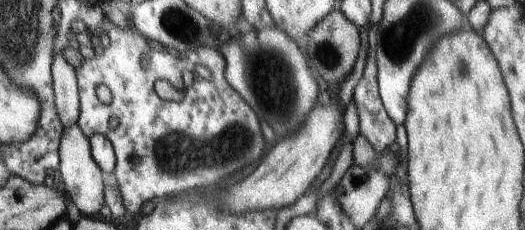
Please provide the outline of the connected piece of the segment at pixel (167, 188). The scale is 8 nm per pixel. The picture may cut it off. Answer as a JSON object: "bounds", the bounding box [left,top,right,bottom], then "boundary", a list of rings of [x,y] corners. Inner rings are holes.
{"bounds":[74,16,264,214],"boundary":[[[107,16],[105,17],[104,22],[102,22],[101,31],[106,32],[110,37],[110,46],[104,49],[104,54],[102,54],[102,56],[90,59],[85,58],[82,60],[82,66],[74,69],[79,86],[80,101],[80,112],[76,122],[78,126],[80,126],[80,130],[82,130],[82,134],[84,134],[86,138],[89,139],[94,134],[104,134],[104,136],[106,136],[106,138],[108,138],[112,143],[112,146],[115,149],[114,176],[116,176],[118,183],[117,187],[120,189],[120,194],[126,211],[132,212],[132,214],[140,212],[142,204],[144,204],[144,202],[148,202],[148,200],[153,200],[154,198],[161,199],[168,196],[181,195],[182,192],[187,193],[188,190],[192,190],[192,188],[211,188],[212,184],[216,184],[222,176],[228,176],[228,174],[232,174],[232,172],[236,172],[236,170],[240,170],[240,168],[244,168],[244,166],[248,166],[248,164],[252,164],[252,162],[256,162],[256,160],[260,158],[260,154],[262,154],[262,150],[264,150],[264,138],[262,138],[262,132],[258,134],[258,120],[256,120],[256,114],[254,114],[254,112],[252,112],[252,108],[250,108],[250,106],[240,98],[240,94],[238,94],[238,92],[236,92],[236,90],[226,82],[225,60],[217,49],[212,48],[212,46],[200,46],[198,50],[202,52],[202,56],[200,56],[198,52],[194,52],[194,56],[196,56],[194,60],[192,60],[192,58],[176,58],[172,54],[168,53],[168,51],[163,52],[156,50],[156,48],[152,48],[152,46],[148,44],[147,39],[144,38],[144,36],[142,36],[142,34],[140,34],[131,23],[128,26],[119,27],[112,23]],[[197,64],[202,64],[202,66],[206,66],[206,68],[208,68],[210,78],[204,79],[196,73],[194,68]],[[184,70],[190,70],[194,77],[194,82],[192,82],[192,86],[189,88],[184,87],[184,84],[182,83],[182,72],[184,72]],[[156,80],[167,80],[184,95],[184,98],[182,98],[180,102],[176,102],[176,104],[180,104],[180,110],[176,112],[176,118],[174,118],[174,102],[166,102],[166,100],[158,97],[158,94],[154,91]],[[98,86],[108,87],[110,94],[112,94],[112,102],[110,102],[110,104],[106,105],[100,102],[96,95],[96,88],[98,88]],[[113,117],[118,120],[118,126],[114,129],[110,129],[108,124]]]}

